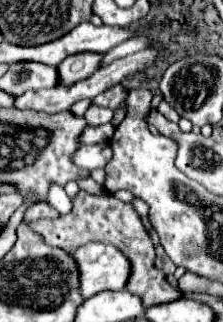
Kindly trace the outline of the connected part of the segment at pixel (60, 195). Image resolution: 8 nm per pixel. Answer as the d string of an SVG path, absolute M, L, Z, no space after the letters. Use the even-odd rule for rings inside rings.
M51 186L49 194L47 194L47 204L53 206L55 210L59 210L61 214L67 214L71 210L71 198L67 196L67 192L61 186Z

